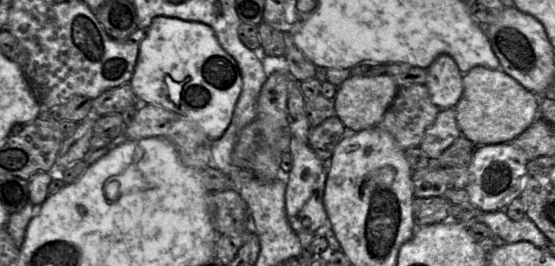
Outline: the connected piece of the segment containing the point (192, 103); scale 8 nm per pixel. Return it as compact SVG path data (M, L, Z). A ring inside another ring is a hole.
M157 16L140 44L129 84L139 101L195 122L210 140L216 140L231 122L242 78L236 61L222 48L211 27L176 17Z

